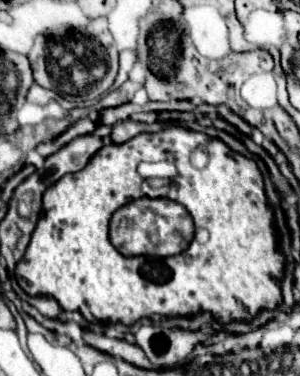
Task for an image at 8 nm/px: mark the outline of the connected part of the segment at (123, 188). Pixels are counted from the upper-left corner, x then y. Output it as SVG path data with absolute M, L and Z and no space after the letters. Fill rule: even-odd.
M168 127L158 133L142 133L122 145L106 145L82 171L64 175L44 193L44 211L32 233L24 259L20 259L16 267L16 279L28 295L50 295L64 311L80 311L86 319L94 317L96 321L108 325L132 325L142 317L152 315L190 317L204 311L212 313L214 321L220 325L228 325L230 321L252 321L260 311L276 309L282 303L280 281L284 277L284 255L276 241L274 209L270 207L264 193L264 181L258 165L232 151L220 139L212 139L204 133L182 127ZM198 145L204 145L210 155L210 161L204 169L196 169L190 163L190 153L194 153ZM152 159L168 159L176 165L178 175L170 185L168 199L174 199L188 209L196 231L190 247L184 253L166 259L146 257L146 261L136 261L120 255L114 249L108 239L108 223L116 209L142 197L140 175L136 173L136 167L140 161Z

